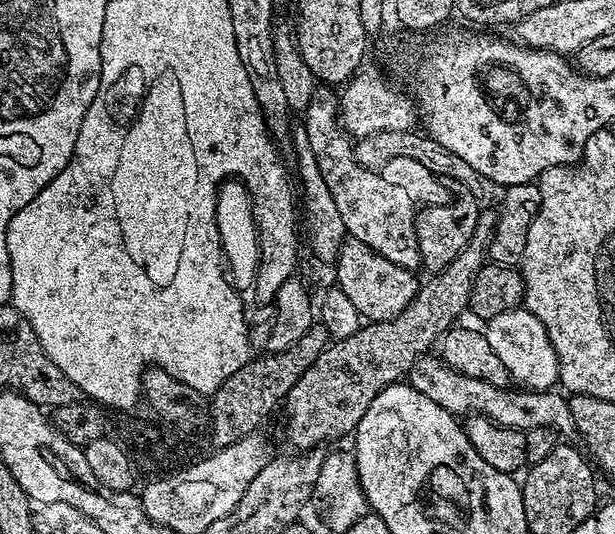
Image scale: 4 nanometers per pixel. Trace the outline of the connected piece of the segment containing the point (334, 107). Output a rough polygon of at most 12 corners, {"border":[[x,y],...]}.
{"border":[[333,87],[304,119],[347,233],[401,268],[422,259],[414,200],[365,168]]}

